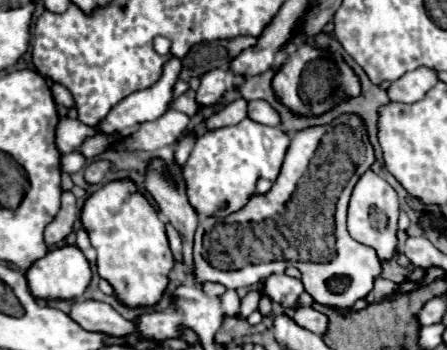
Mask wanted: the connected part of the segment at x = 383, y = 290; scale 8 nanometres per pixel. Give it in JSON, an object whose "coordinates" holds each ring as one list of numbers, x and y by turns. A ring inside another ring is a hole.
{"coordinates":[[377,278,373,290,367,294,367,304,375,304,375,302,383,302,383,298,387,298,389,294,393,294,397,290,397,284,385,278]]}

